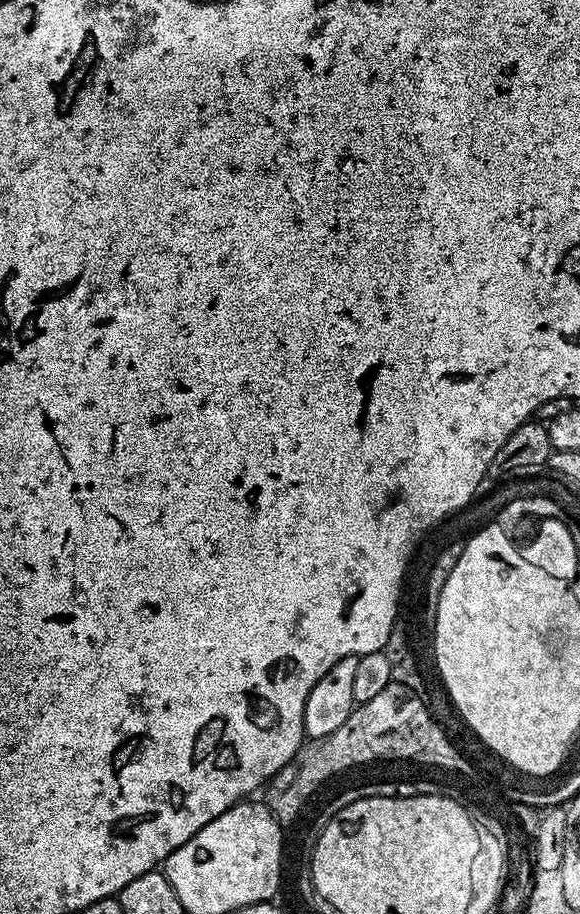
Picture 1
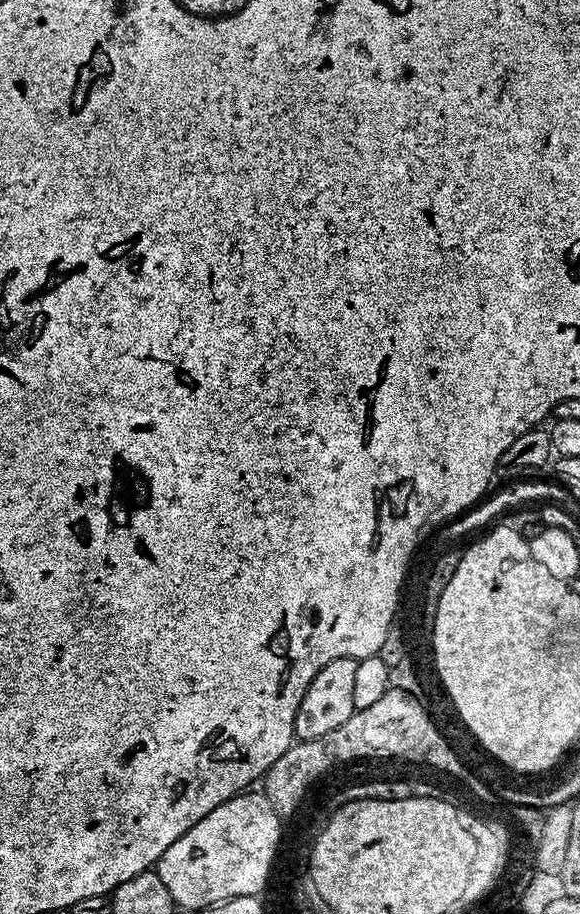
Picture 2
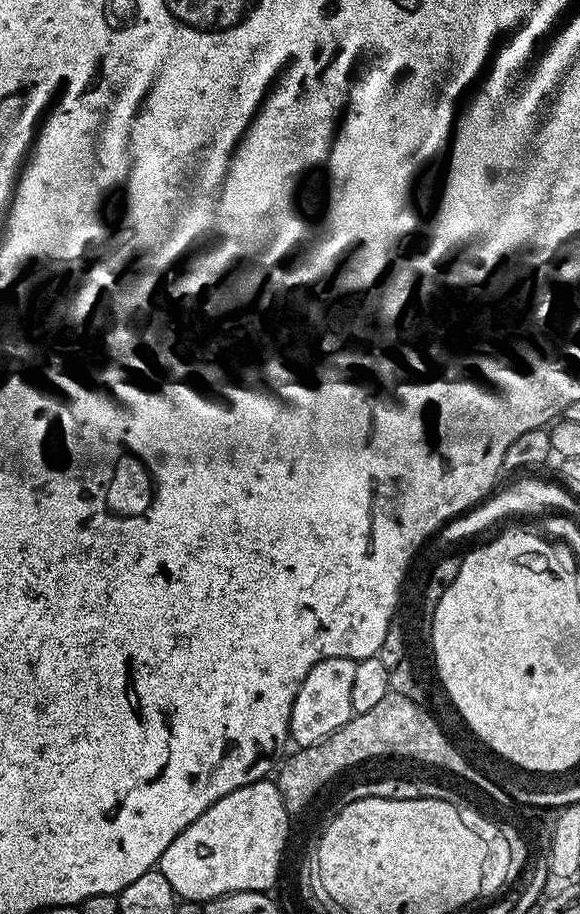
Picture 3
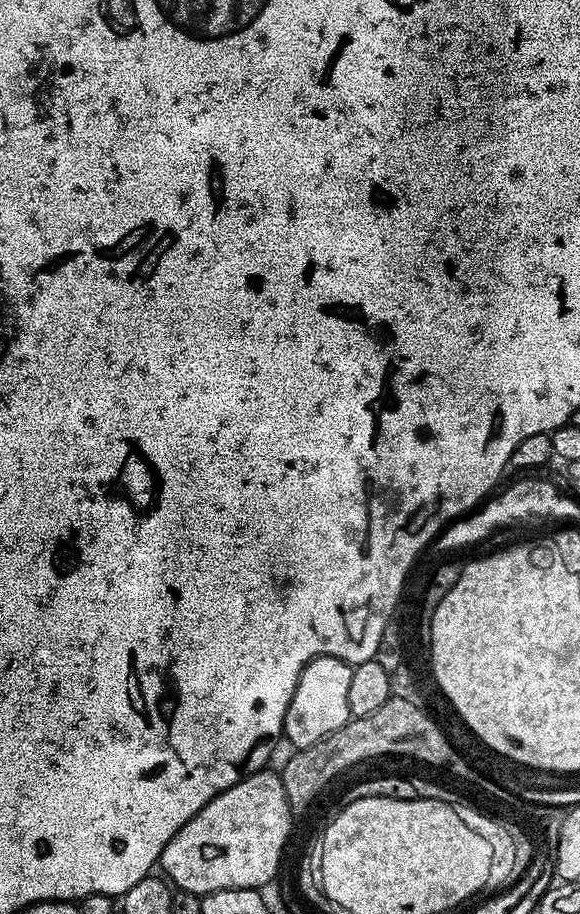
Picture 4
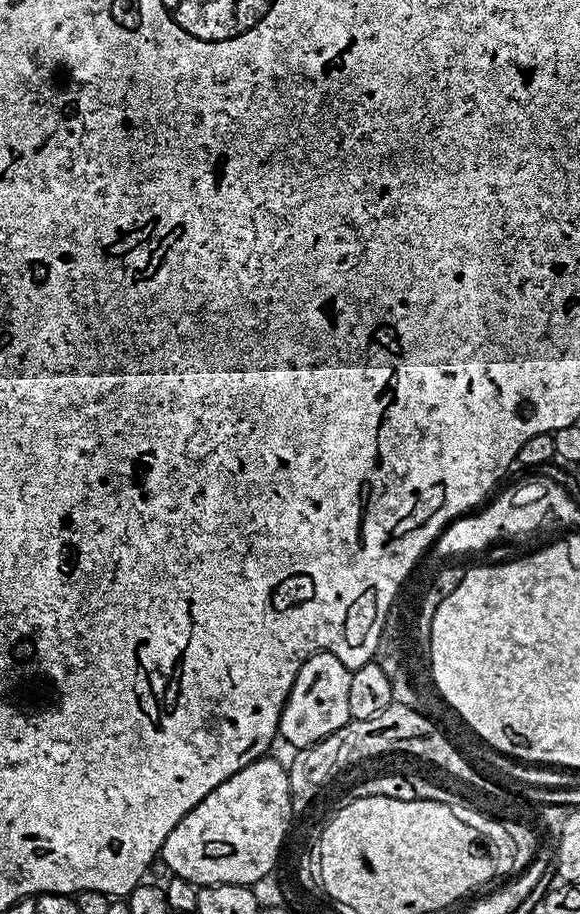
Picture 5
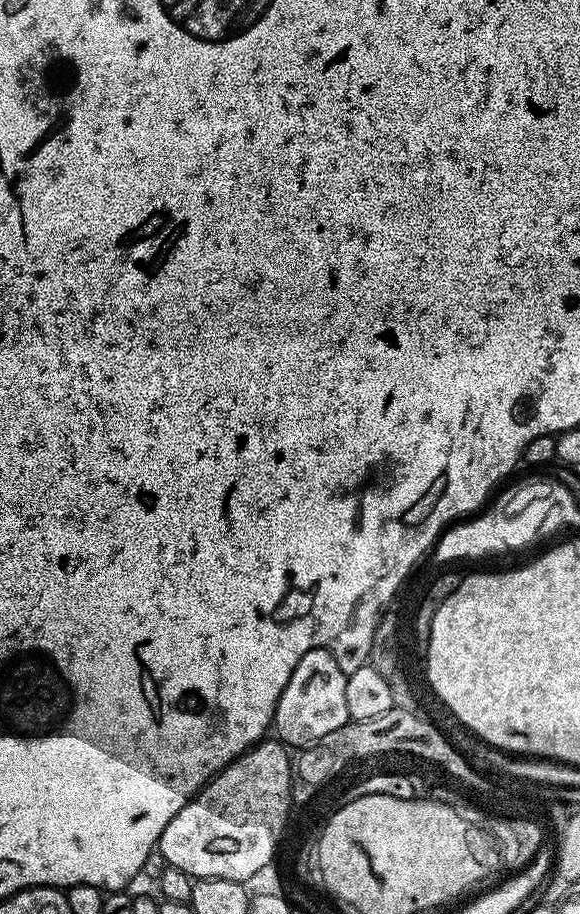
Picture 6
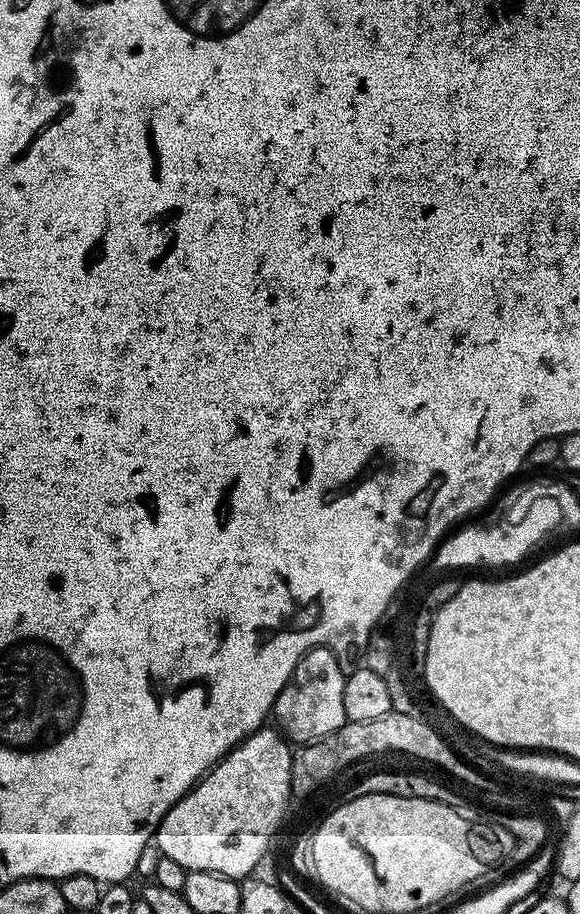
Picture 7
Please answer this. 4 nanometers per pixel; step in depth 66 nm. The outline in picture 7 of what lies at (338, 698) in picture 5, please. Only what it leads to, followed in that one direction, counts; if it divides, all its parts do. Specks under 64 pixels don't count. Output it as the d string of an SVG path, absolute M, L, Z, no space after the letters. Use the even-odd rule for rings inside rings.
M311 648L298 666L294 666L294 674L290 674L282 694L278 694L274 709L279 731L293 745L313 744L334 734L346 723L346 706L342 702L345 675L339 658L329 648Z

